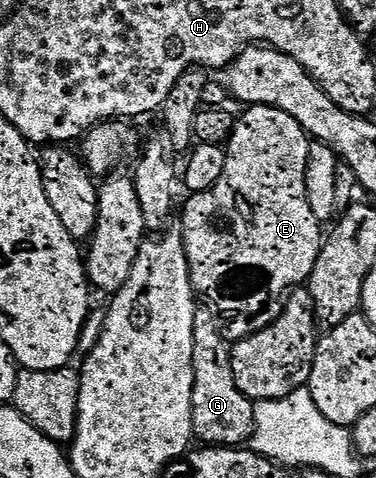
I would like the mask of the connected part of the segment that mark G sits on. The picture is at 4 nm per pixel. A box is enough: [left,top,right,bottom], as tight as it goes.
[192,306,255,448]

